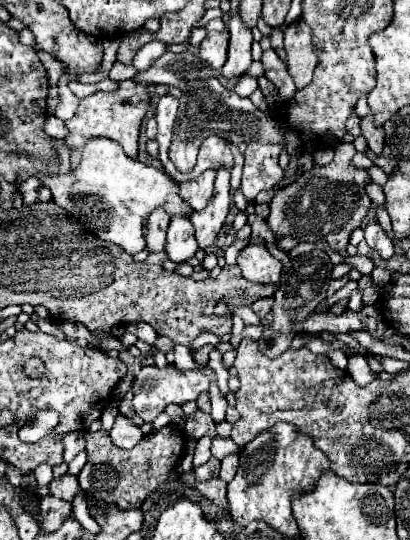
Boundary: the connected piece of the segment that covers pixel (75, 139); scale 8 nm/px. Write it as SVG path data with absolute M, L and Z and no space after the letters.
M120 82L120 88L116 92L96 92L92 96L80 100L80 106L78 106L74 118L66 122L70 134L64 140L71 149L71 170L74 171L81 161L82 146L94 136L104 136L104 138L118 142L130 158L136 158L140 124L150 108L150 100L154 98L154 94L156 94L156 86L150 82L146 82L146 84Z

